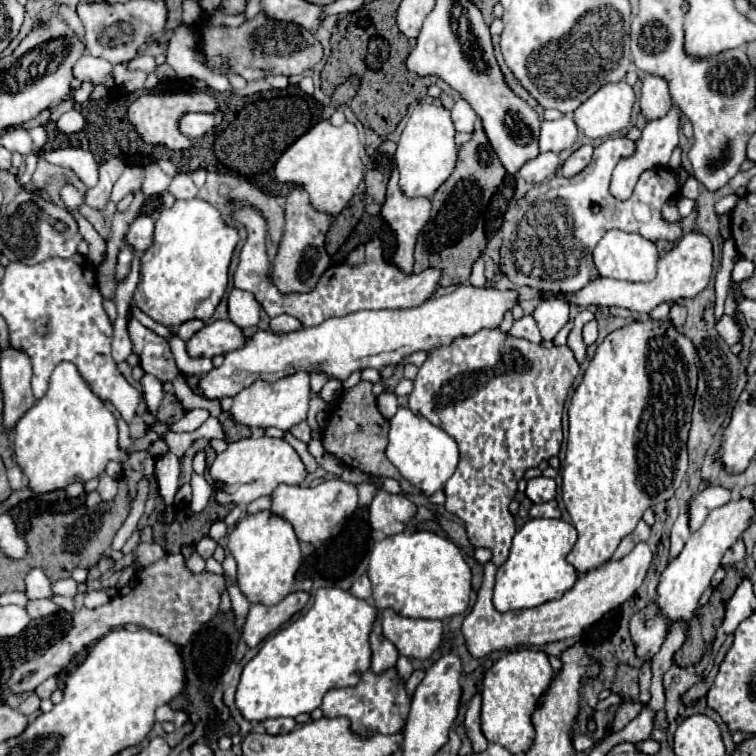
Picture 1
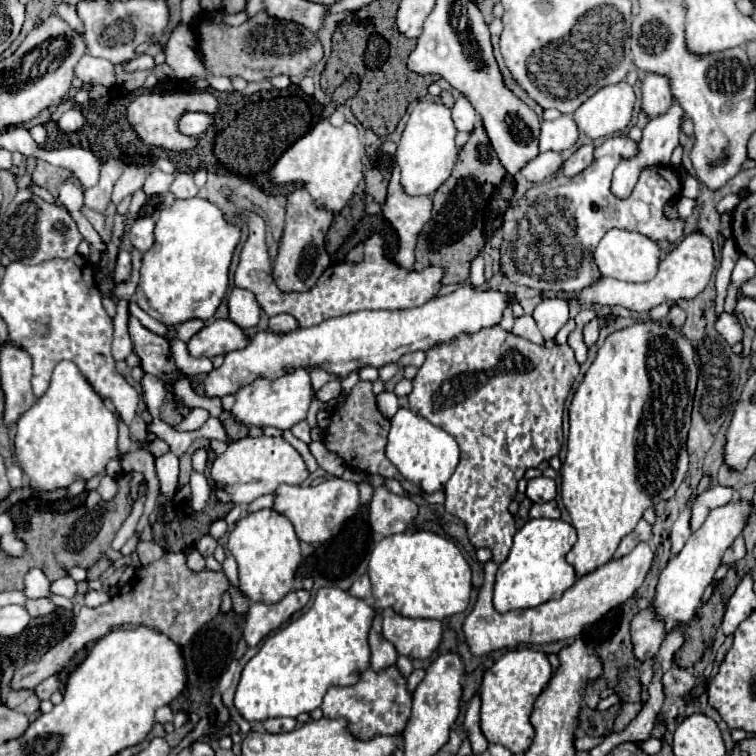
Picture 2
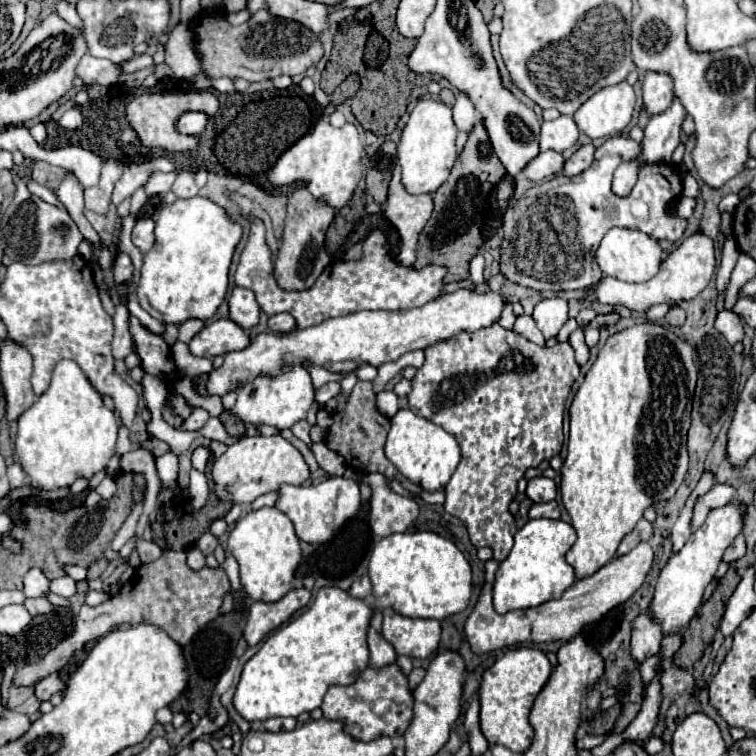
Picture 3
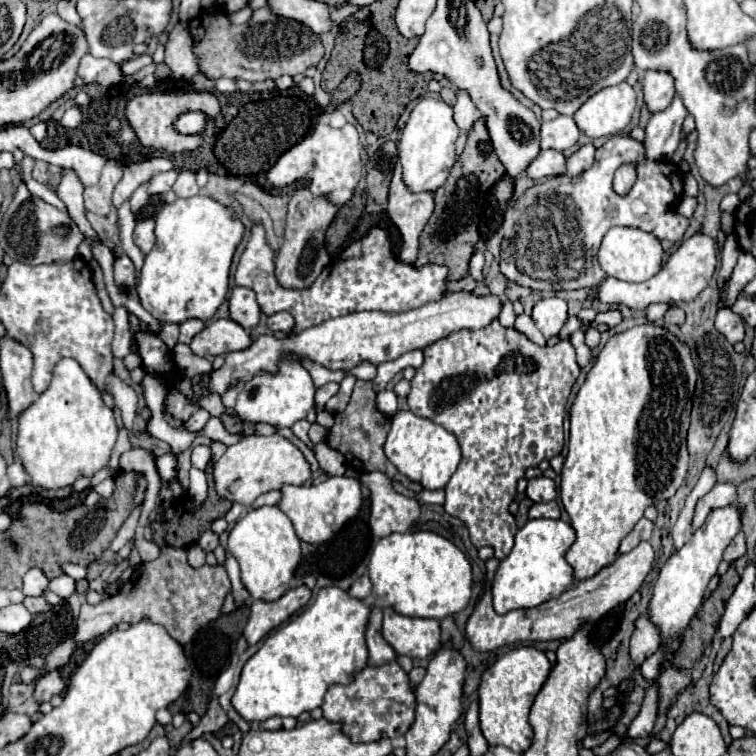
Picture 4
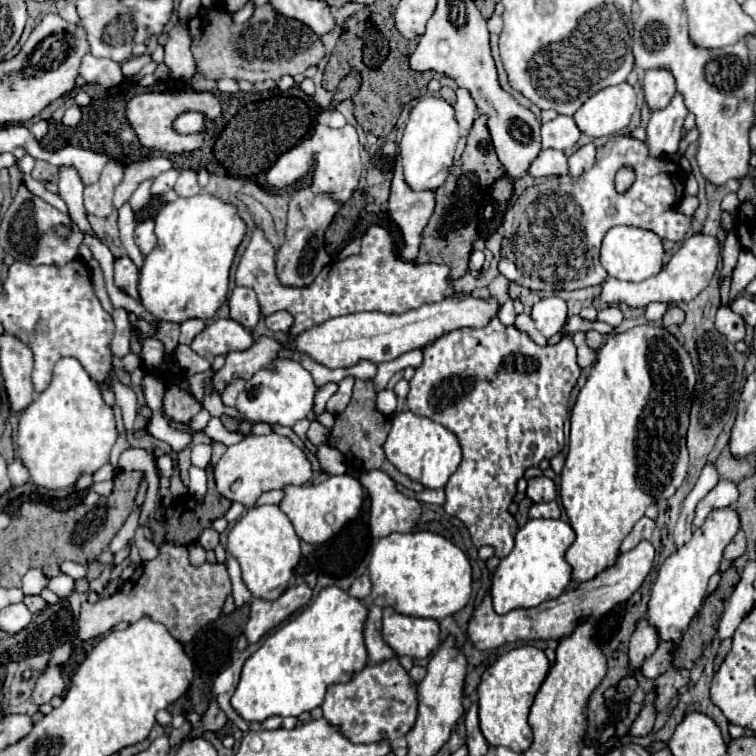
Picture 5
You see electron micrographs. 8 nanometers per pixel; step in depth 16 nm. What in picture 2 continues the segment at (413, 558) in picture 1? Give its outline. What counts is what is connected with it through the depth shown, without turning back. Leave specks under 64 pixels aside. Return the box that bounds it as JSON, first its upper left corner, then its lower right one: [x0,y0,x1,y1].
[368,532,472,620]

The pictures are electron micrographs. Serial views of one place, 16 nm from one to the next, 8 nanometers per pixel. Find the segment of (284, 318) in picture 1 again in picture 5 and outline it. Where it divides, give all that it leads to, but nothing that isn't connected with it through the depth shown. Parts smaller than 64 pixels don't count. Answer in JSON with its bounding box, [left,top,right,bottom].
[266,310,292,332]

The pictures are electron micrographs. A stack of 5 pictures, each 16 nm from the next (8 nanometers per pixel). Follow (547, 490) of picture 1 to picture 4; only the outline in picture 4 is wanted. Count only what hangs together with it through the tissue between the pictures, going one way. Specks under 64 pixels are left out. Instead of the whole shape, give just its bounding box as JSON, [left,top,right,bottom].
[526,476,556,502]

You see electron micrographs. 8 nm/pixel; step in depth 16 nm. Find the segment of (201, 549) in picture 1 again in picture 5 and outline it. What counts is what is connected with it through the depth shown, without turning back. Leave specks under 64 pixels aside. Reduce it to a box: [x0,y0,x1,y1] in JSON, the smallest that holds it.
[198,528,220,550]

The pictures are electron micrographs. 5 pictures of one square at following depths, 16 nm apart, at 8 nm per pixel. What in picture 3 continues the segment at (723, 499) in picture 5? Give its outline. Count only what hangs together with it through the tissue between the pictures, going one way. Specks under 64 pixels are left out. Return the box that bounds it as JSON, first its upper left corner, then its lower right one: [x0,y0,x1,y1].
[692,484,736,530]

